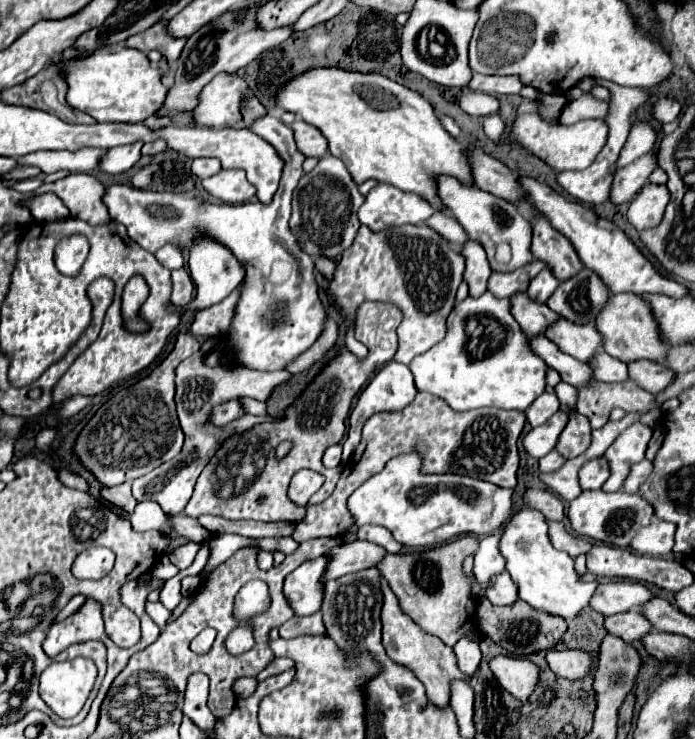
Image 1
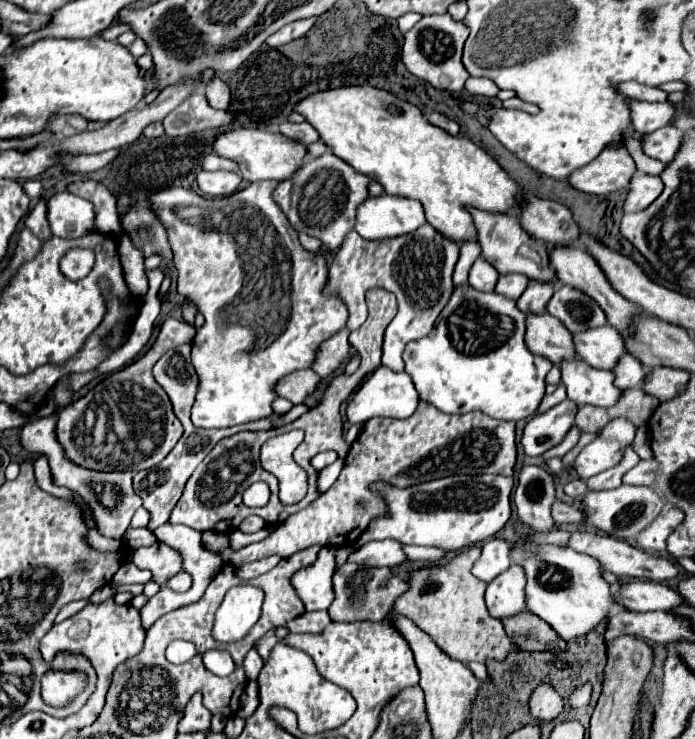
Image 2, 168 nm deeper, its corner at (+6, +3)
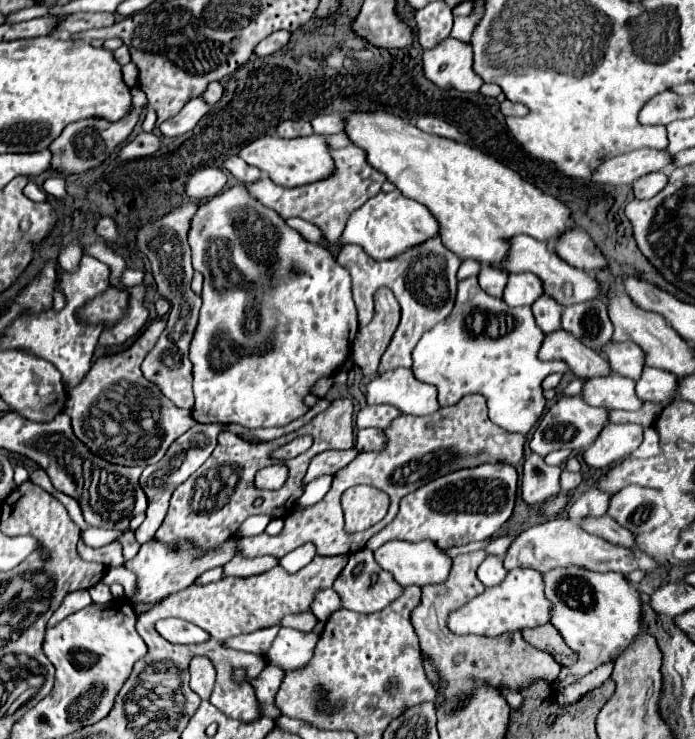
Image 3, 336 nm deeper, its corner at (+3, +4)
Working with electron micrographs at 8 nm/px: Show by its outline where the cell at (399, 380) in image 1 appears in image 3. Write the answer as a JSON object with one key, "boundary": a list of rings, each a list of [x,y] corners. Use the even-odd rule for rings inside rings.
{"boundary":[[[396,368],[388,370],[368,384],[368,404],[392,404],[402,414],[428,416],[440,410],[436,386],[420,382],[412,370]]]}

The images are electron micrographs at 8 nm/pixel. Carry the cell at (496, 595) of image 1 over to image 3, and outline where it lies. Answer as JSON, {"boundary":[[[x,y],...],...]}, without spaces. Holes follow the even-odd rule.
{"boundary":[[[514,568],[506,574],[504,582],[486,588],[480,596],[472,598],[448,616],[448,628],[454,634],[478,634],[496,638],[506,632],[520,632],[548,624],[552,618],[552,604],[544,594],[542,574],[530,568]]]}

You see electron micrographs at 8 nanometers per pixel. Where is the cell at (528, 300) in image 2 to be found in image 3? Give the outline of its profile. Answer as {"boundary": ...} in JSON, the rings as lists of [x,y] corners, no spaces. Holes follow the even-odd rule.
{"boundary":[[[546,294],[532,304],[532,312],[534,312],[536,324],[540,326],[540,330],[542,330],[544,334],[552,334],[552,332],[560,330],[562,310],[564,310],[564,308],[562,308],[554,298],[548,298]]]}

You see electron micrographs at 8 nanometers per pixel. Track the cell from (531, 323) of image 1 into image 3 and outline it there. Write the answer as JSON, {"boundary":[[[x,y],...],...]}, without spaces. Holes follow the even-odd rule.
{"boundary":[[[556,330],[548,334],[542,342],[538,356],[540,360],[566,362],[570,370],[580,378],[612,374],[612,368],[608,366],[608,360],[604,358],[604,354],[588,350],[588,346],[582,346],[582,342],[572,338],[572,334],[566,334],[566,330]]]}

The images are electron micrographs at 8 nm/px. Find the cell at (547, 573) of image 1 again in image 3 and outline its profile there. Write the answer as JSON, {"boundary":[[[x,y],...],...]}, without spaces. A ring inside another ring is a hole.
{"boundary":[[[566,568],[566,570],[546,572],[544,574],[544,584],[546,584],[546,596],[554,604],[552,624],[560,630],[566,644],[578,654],[578,662],[570,668],[562,668],[558,680],[550,684],[554,690],[564,688],[568,684],[574,684],[576,680],[584,678],[584,674],[590,674],[598,666],[616,660],[644,632],[640,590],[634,588],[624,574],[616,574],[616,572],[600,574],[600,572],[590,572],[590,570],[584,570],[584,568]]]}

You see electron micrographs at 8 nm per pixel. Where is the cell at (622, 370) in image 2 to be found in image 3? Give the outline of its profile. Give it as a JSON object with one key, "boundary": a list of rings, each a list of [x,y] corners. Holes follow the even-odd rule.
{"boundary":[[[644,368],[642,378],[636,382],[638,398],[646,402],[660,402],[662,408],[678,400],[676,388],[678,388],[678,378],[672,372],[658,368]]]}

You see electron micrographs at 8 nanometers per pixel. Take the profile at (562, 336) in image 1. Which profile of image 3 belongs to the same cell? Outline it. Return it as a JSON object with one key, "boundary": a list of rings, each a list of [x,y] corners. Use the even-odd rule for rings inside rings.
{"boundary":[[[608,342],[602,352],[608,356],[610,366],[616,374],[624,376],[624,378],[632,378],[636,382],[636,378],[640,378],[644,366],[646,366],[646,354],[640,346],[636,346],[634,342]]]}

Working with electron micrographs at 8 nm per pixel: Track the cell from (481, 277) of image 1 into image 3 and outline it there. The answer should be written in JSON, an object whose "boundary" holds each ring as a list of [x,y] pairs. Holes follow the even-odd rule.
{"boundary":[[[482,264],[478,280],[480,280],[480,286],[484,288],[484,292],[488,292],[494,298],[502,298],[504,286],[508,282],[508,274],[502,268],[498,268],[498,266]]]}

